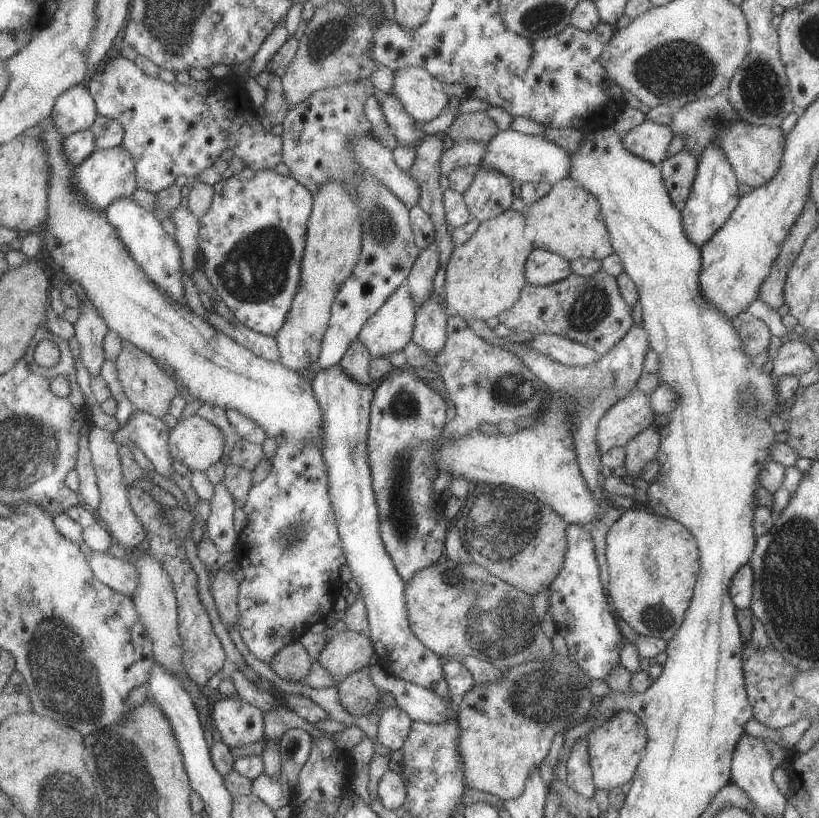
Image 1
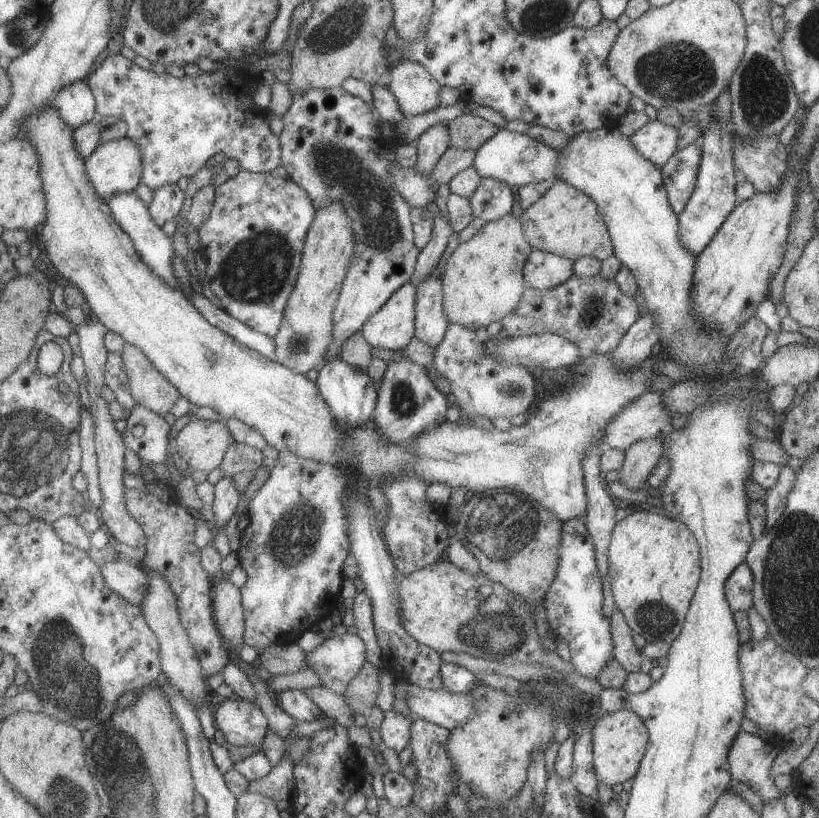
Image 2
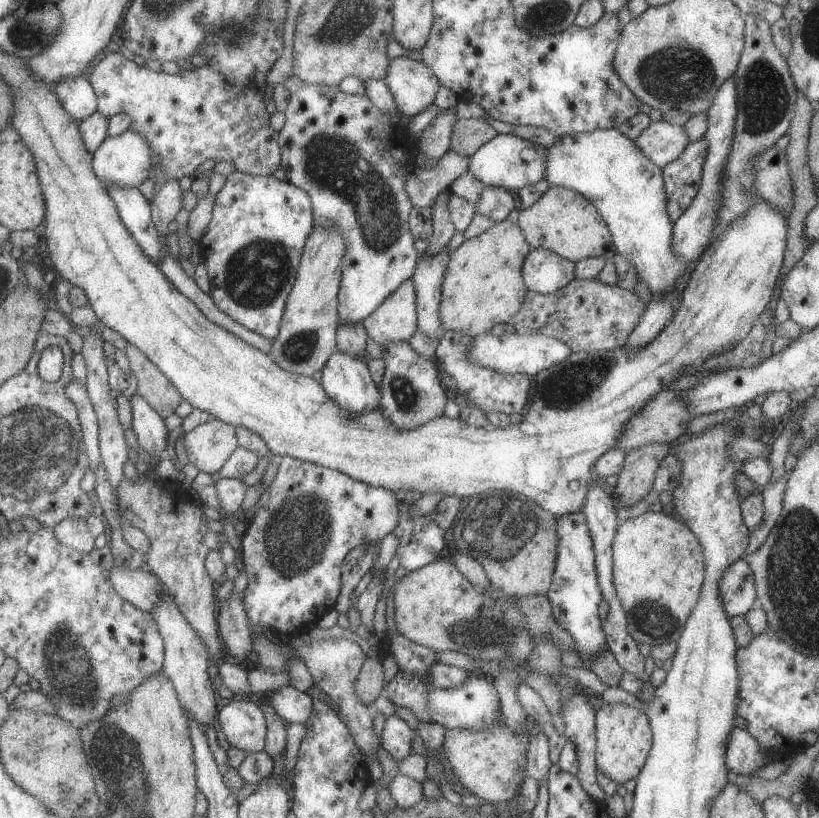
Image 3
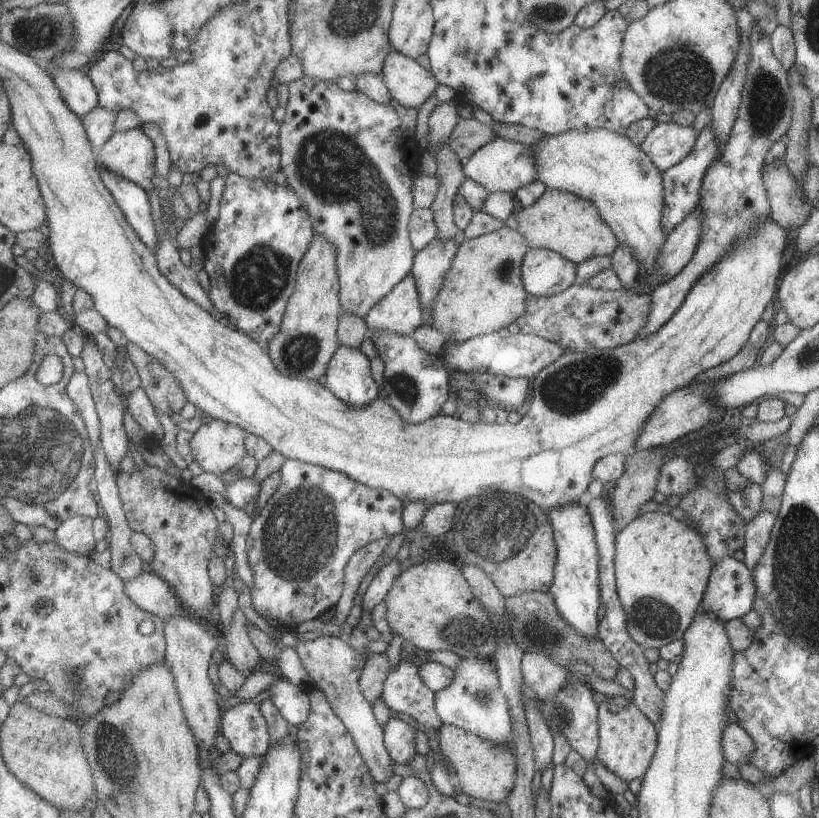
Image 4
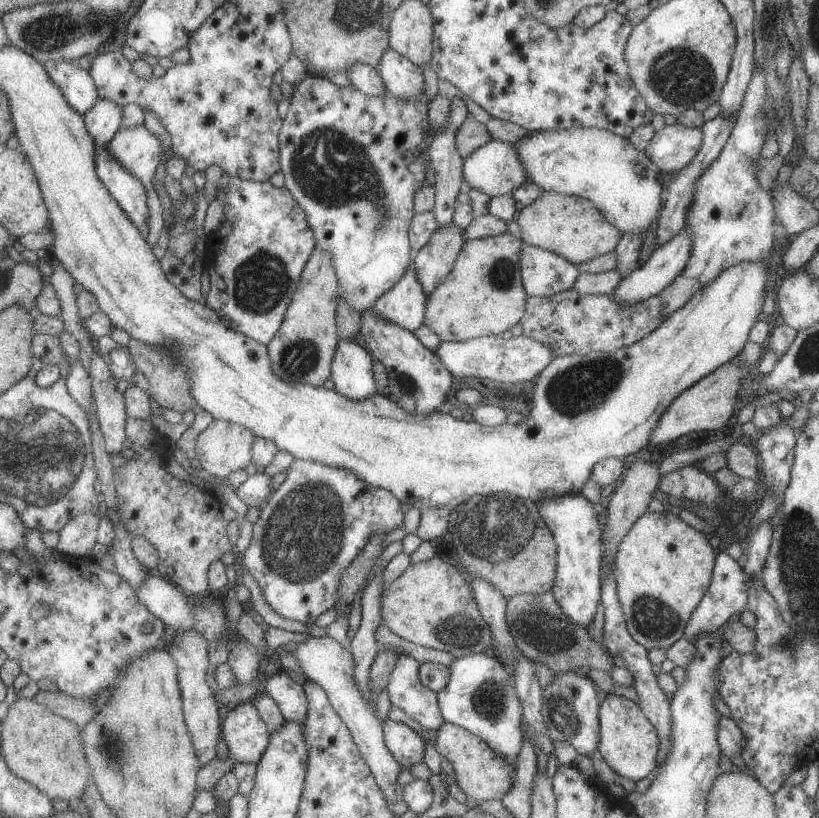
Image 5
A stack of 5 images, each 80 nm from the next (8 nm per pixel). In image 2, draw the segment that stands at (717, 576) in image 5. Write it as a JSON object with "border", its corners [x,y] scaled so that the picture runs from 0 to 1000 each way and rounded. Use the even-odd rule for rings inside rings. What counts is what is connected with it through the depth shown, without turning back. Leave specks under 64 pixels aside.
{"border":[[[905,687],[885,709],[885,733],[895,748],[912,748],[918,743],[919,704],[915,692]]]}

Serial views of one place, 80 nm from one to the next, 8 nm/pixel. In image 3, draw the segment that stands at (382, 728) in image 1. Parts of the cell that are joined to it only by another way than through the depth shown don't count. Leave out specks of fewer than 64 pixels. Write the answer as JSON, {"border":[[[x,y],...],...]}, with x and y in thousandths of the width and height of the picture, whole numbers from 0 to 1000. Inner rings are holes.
{"border":[[[479,874],[471,878],[466,895],[466,912],[481,927],[481,929],[495,929],[504,914],[504,905],[510,900],[495,880],[487,875]]]}

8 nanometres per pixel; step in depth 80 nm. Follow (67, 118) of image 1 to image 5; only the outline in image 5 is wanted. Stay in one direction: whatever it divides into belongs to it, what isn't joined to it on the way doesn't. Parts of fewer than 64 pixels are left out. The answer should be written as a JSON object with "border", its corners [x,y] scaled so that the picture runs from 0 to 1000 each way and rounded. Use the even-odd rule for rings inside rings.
{"border":[[[62,75],[54,81],[67,104],[96,139],[103,142],[118,128],[122,116],[106,81],[98,83],[89,75]]]}

